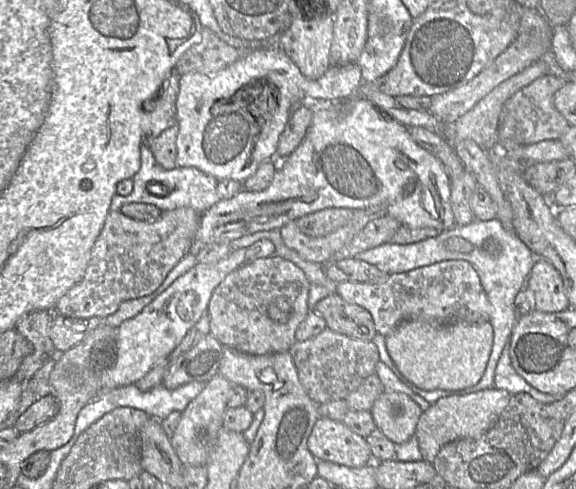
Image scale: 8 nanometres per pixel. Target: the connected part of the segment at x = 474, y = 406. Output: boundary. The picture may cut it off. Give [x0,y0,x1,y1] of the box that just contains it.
[415,387,511,463]

